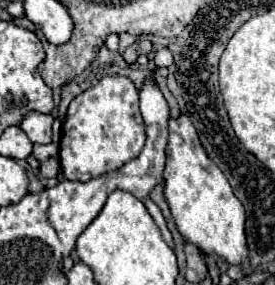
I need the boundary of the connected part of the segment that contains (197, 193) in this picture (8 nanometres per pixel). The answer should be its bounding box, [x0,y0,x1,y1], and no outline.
[163,113,247,263]

